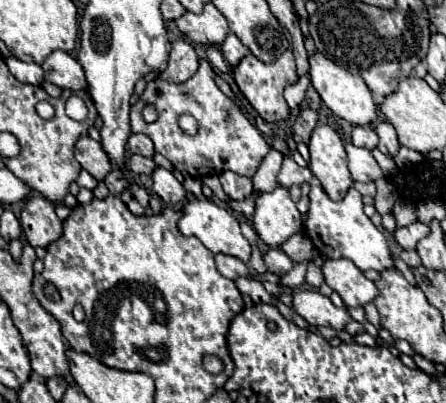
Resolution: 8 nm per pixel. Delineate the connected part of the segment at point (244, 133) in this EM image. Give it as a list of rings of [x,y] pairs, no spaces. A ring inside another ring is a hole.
[[[200,59],[198,71],[186,83],[168,83],[168,81],[148,81],[142,97],[132,105],[132,131],[148,135],[156,151],[162,153],[180,173],[186,173],[194,179],[204,179],[208,175],[220,175],[222,171],[234,171],[244,177],[254,177],[260,161],[268,155],[266,139],[262,133],[250,125],[250,121],[240,113],[240,109],[224,97],[216,85],[216,73],[208,59]],[[148,101],[156,101],[156,123],[146,123],[142,111]],[[180,115],[192,115],[198,121],[198,133],[188,135],[180,129]]]

